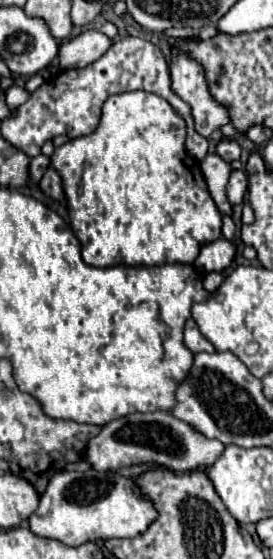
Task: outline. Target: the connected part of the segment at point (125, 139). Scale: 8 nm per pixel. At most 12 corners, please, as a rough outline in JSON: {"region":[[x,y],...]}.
{"region":[[134,90],[56,148],[90,266],[192,264],[222,214]]}

